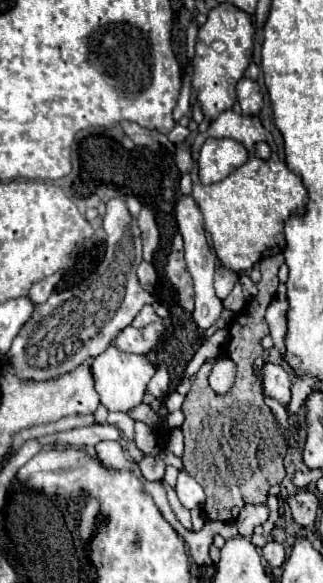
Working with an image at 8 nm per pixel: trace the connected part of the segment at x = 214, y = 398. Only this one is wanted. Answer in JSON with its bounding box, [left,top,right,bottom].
[182,255,286,521]

